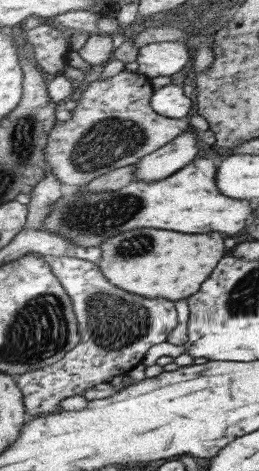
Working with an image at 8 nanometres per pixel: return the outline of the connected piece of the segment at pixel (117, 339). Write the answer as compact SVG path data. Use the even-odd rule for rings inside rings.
M57 257L50 259L52 269L57 278L64 285L65 290L72 297L72 301L76 311L76 317L81 335L81 342L69 351L63 360L55 364L44 366L39 370L26 372L17 376L18 384L24 392L24 401L28 408L28 413L33 417L41 415L52 415L60 413L61 400L75 396L75 394L83 394L88 388L97 387L106 383L119 374L126 374L135 368L137 364L143 362L145 354L149 352L149 348L153 348L155 344L167 342L168 336L172 334L173 329L177 326L177 308L175 301L167 299L148 299L138 294L133 294L119 288L116 284L104 275L99 264L94 264L87 260L75 257Z

